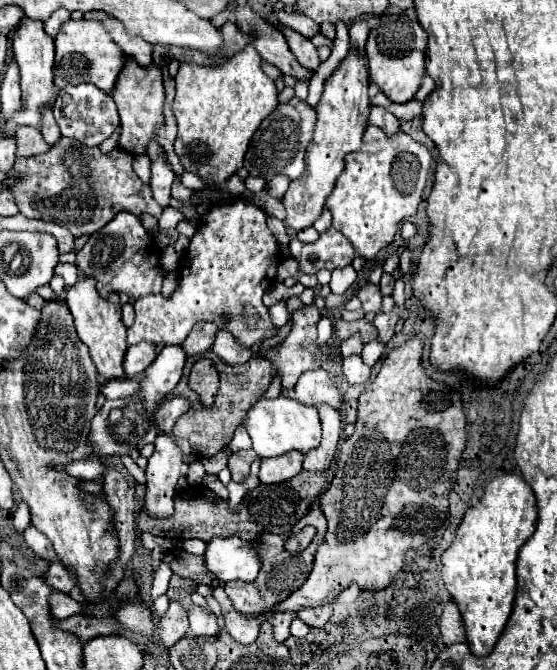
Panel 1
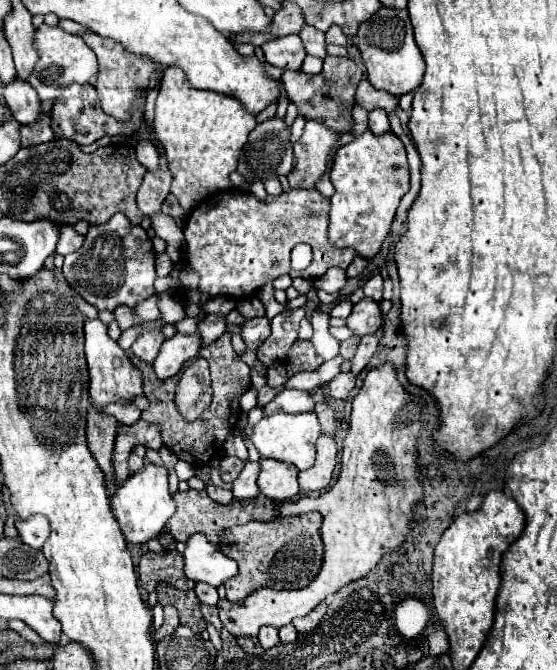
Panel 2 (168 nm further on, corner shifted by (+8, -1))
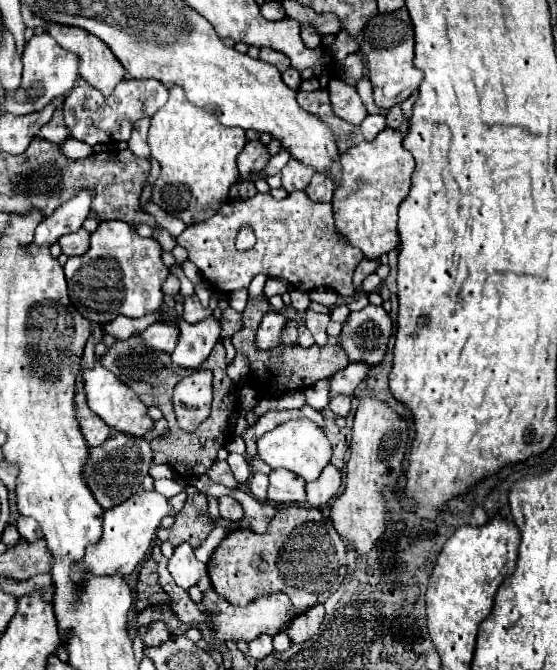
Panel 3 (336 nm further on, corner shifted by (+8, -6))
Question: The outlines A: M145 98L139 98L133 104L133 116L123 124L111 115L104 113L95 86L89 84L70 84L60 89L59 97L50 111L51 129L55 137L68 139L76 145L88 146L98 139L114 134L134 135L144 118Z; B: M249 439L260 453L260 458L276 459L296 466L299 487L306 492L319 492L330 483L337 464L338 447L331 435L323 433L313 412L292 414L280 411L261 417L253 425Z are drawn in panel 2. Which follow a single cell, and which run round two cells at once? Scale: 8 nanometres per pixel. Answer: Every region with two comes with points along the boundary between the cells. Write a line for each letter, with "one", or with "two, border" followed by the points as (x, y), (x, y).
A: one
B: two, border (322, 433), (318, 436), (315, 443), (313, 463), (308, 468), (299, 471)

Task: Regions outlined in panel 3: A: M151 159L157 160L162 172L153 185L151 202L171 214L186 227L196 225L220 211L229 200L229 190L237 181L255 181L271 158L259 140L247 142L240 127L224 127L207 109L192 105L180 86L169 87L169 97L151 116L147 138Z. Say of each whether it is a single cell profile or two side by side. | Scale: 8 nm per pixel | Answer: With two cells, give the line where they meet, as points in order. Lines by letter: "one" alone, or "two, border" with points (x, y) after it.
A: two, border (247, 142), (236, 156), (236, 167), (240, 178)

